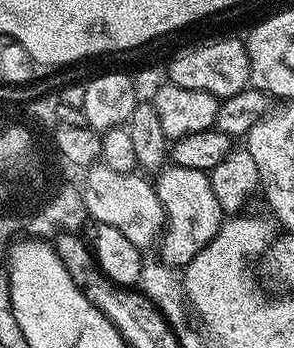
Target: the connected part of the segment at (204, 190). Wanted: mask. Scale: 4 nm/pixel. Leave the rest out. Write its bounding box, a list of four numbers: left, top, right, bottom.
[156,164,224,268]

